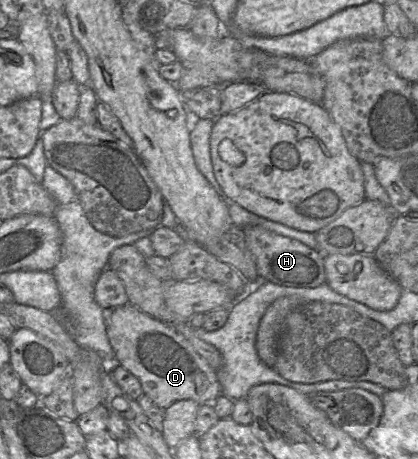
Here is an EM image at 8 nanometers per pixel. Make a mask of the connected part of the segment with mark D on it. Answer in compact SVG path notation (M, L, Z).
M127 304L107 313L106 332L120 365L139 379L144 394L159 408L180 400L211 405L222 396L216 370L171 325Z

